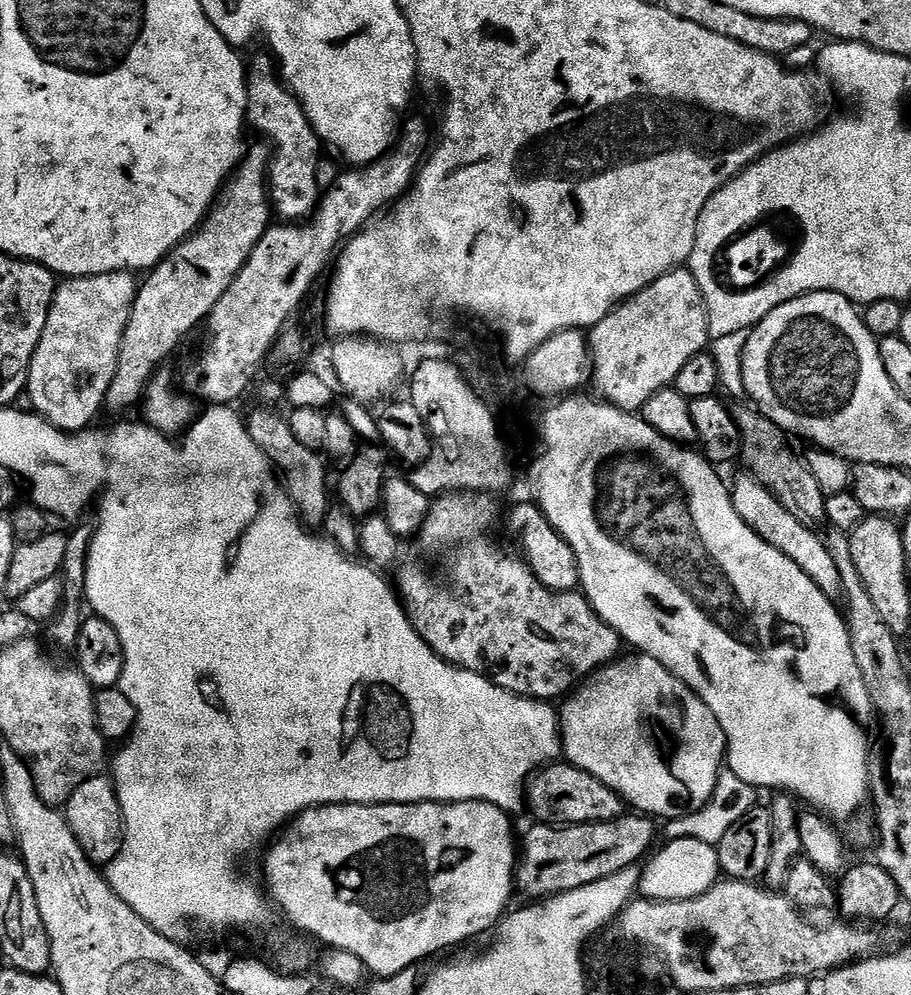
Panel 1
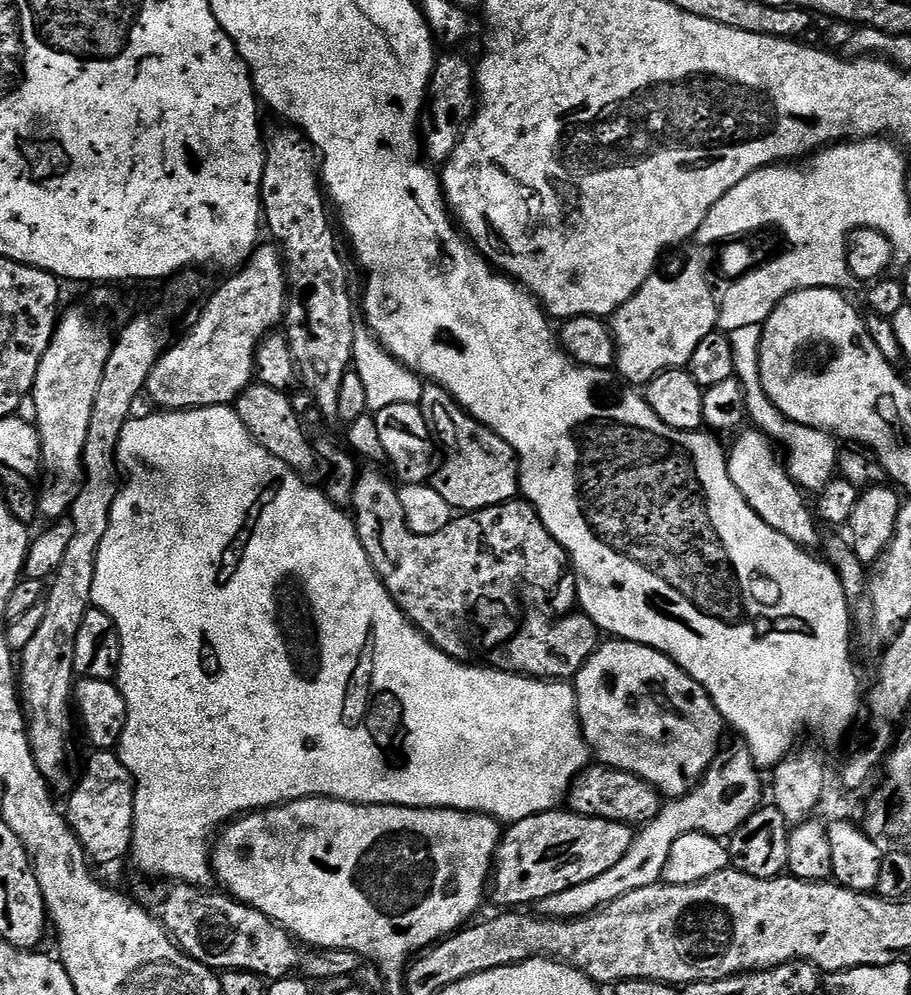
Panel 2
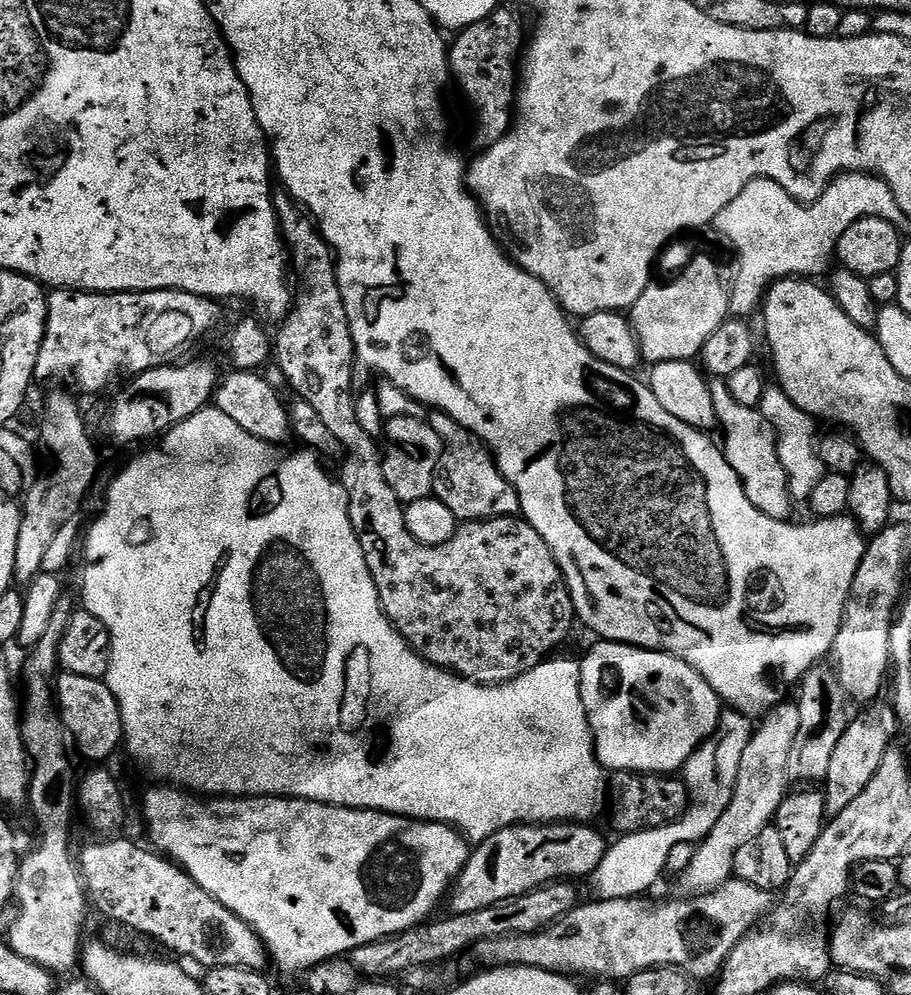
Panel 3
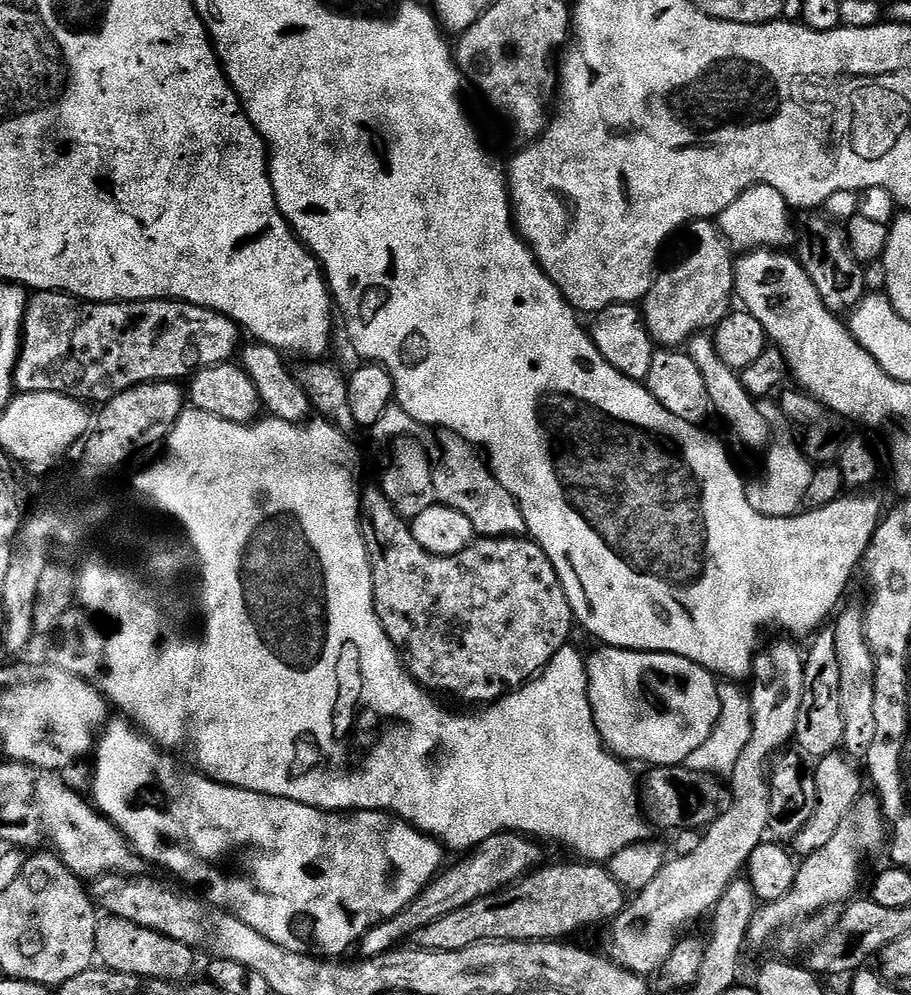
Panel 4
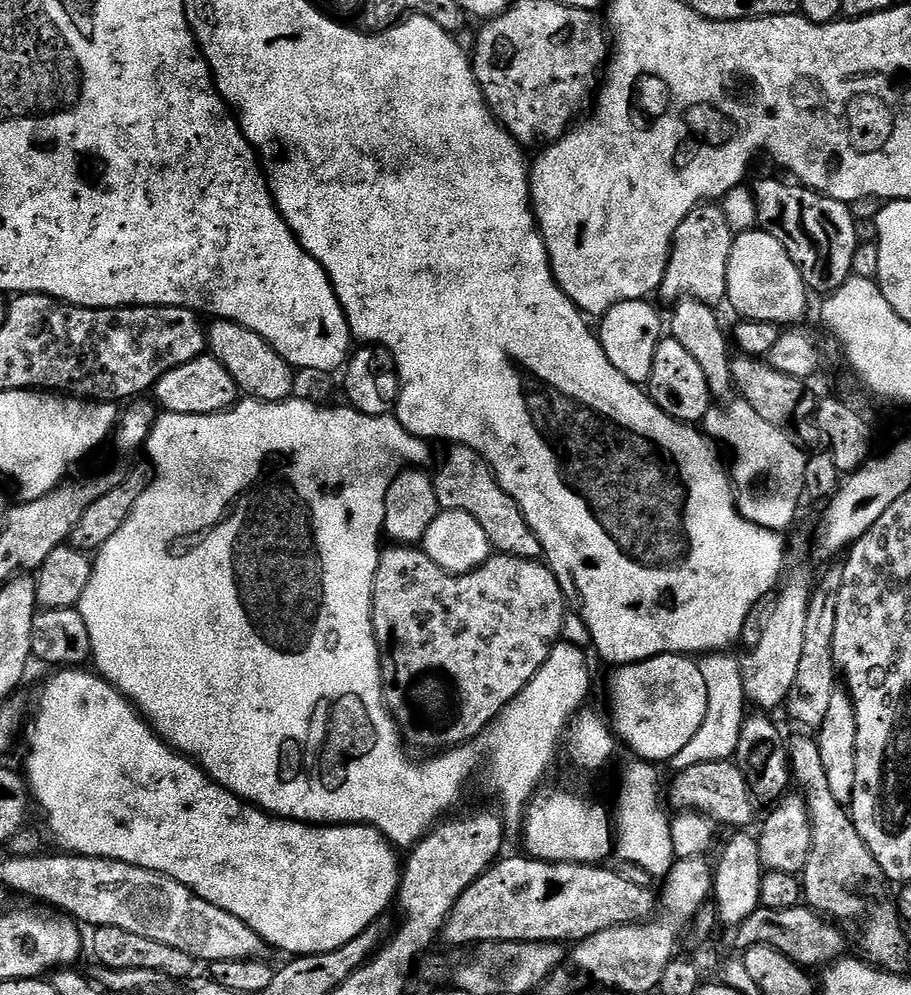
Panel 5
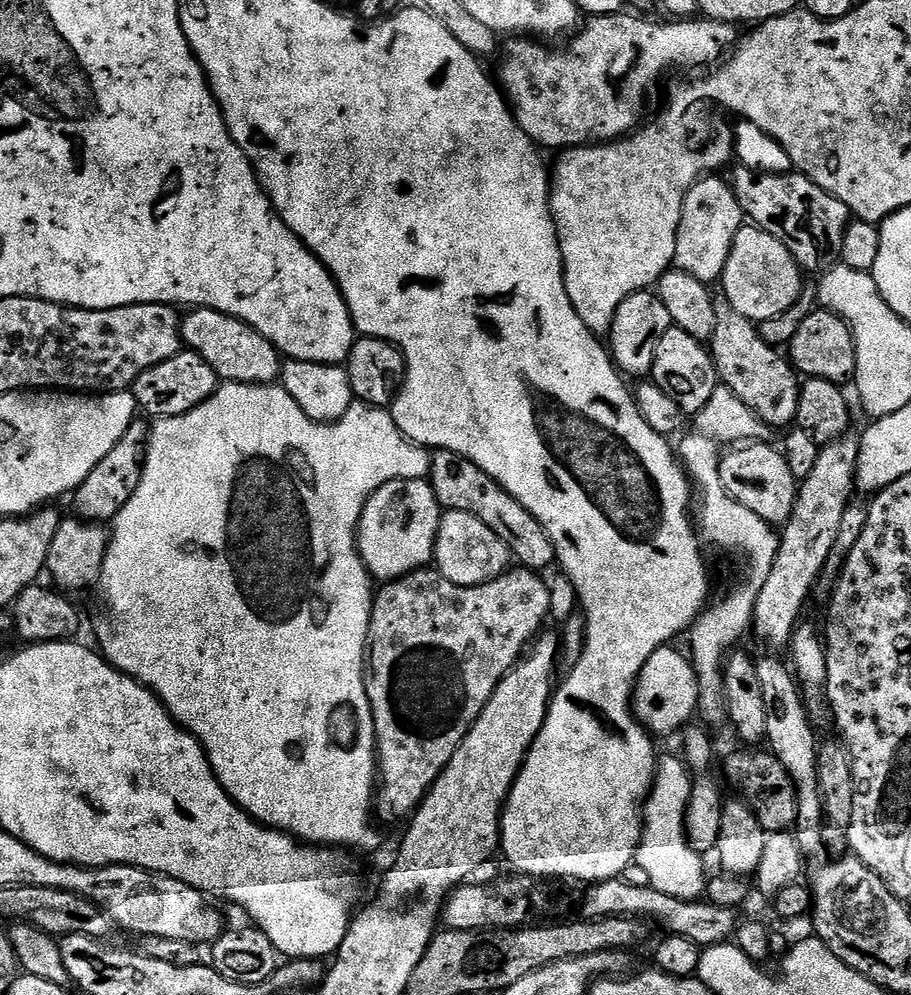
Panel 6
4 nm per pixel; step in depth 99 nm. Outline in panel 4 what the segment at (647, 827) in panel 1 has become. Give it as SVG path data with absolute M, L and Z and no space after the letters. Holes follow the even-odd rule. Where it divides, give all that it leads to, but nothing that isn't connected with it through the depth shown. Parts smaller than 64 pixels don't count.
M499 832L496 836L486 838L486 842L471 849L449 872L441 871L420 893L417 900L410 902L389 920L374 925L360 939L359 955L369 958L391 952L393 948L401 947L408 940L411 941L416 932L430 926L430 922L438 918L446 918L446 914L454 914L454 910L462 910L462 906L470 906L478 902L478 898L486 898L490 894L500 892L503 888L510 887L518 880L523 880L541 863L540 852L532 844L535 843L531 839L515 832Z

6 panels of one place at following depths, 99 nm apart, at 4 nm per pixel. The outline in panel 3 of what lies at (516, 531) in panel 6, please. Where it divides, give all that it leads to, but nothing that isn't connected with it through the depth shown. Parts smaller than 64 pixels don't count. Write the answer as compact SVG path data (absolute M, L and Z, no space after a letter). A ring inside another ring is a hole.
M433 411L430 423L434 434L444 443L445 455L440 458L440 467L436 469L432 491L435 499L442 501L454 514L457 521L491 520L493 516L515 516L520 512L520 499L516 488L506 482L500 473L495 456L484 441L468 432L454 418L445 412Z

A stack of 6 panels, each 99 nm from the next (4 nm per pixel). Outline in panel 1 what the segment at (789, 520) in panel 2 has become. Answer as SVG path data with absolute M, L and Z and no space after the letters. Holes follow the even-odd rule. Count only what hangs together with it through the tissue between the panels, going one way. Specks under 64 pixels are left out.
M751 474L738 477L736 485L733 483L730 491L734 510L738 510L742 519L763 540L770 542L778 550L782 550L782 554L786 554L794 562L798 562L798 566L802 566L802 570L806 570L806 574L810 574L813 582L828 596L836 598L841 595L842 587L838 566L829 550L826 550L819 535L808 524L795 517L770 489L767 489Z

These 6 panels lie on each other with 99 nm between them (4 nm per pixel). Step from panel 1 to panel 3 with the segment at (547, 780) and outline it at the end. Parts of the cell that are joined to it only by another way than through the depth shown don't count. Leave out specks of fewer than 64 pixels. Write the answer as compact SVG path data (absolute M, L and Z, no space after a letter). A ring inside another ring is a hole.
M613 772L607 786L607 799L610 801L612 822L617 833L645 832L651 828L660 828L663 824L673 824L688 815L688 786L679 775Z

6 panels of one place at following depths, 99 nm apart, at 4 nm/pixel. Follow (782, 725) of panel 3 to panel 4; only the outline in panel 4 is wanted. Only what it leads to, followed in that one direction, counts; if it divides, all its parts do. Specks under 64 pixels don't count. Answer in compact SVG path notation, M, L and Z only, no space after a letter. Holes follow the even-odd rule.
M780 638L777 644L772 644L768 649L757 651L750 673L752 692L750 688L750 701L752 706L752 737L746 742L746 750L738 758L734 770L730 773L732 780L732 801L728 809L721 811L716 819L703 829L698 846L685 857L677 856L669 859L654 874L654 878L644 888L635 893L636 896L625 903L624 908L610 922L608 932L608 959L618 966L633 972L643 978L651 977L659 972L660 967L670 958L676 948L676 941L689 931L688 928L695 920L700 920L709 915L715 908L718 898L722 898L726 886L732 884L740 873L745 871L750 854L765 839L769 831L768 826L768 793L770 791L770 761L781 751L784 743L791 741L796 734L796 719L802 706L804 697L804 656L795 648L793 641Z

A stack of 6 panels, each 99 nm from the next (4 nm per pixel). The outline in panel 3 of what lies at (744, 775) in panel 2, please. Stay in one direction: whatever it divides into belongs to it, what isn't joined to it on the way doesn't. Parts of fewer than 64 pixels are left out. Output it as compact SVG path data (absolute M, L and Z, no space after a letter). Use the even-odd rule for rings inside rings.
M724 710L720 713L720 725L716 728L716 733L698 751L688 759L682 769L682 779L688 786L690 803L688 805L688 815L681 820L676 820L673 824L663 824L660 828L651 828L645 832L630 832L619 837L617 844L613 843L608 849L608 853L602 858L598 870L592 873L590 883L596 887L596 896L602 900L631 900L645 895L647 888L652 888L660 880L660 875L665 875L668 867L668 859L674 846L683 843L699 845L701 840L705 840L718 826L718 820L722 814L726 814L726 808L732 802L732 795L736 790L738 782L738 768L742 766L742 753L746 751L746 746L750 746L750 738L754 731L754 724L744 713L735 710Z

